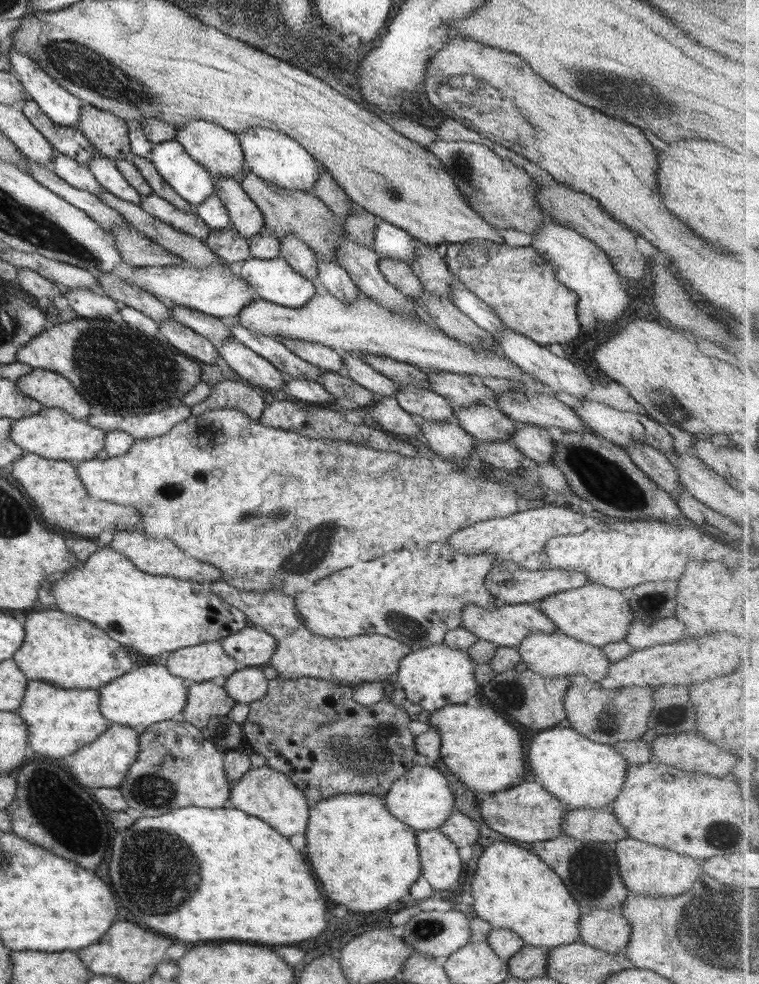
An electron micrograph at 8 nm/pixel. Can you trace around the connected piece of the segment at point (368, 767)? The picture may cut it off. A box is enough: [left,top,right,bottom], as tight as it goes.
[241,676,418,804]

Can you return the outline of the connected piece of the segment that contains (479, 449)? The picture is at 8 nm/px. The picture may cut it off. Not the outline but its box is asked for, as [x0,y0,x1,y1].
[474,441,522,472]

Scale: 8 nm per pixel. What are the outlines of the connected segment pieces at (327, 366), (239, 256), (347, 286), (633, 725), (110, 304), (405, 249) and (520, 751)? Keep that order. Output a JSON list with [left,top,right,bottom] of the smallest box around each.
[[278,338,344,372],[204,228,251,265],[317,259,359,304],[564,673,656,745],[65,288,117,319],[372,221,420,262],[427,701,530,796]]

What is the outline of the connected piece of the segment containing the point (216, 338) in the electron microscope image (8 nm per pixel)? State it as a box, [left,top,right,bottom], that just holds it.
[171,305,232,346]

